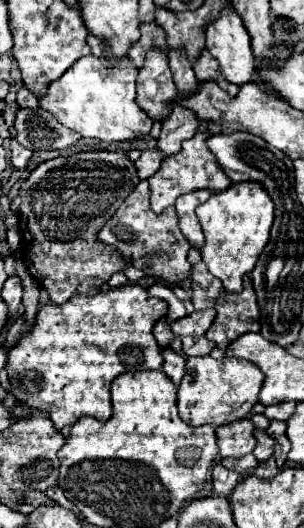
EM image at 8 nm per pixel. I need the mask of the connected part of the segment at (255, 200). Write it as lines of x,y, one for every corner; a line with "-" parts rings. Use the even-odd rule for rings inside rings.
232,184
226,192
216,192
210,196
210,200
206,204
200,204
196,208
196,216
198,216
204,236
206,236
206,244
200,248
200,256
202,256
204,264
222,282
226,292
242,292
242,276
248,274
256,266
258,254
262,254
264,246
270,240
274,204
272,204
268,192
258,184

